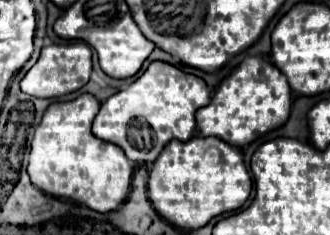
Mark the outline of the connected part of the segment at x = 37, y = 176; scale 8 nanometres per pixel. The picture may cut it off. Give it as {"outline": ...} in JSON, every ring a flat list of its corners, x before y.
{"outline":[[80,94,76,100,50,104,34,132,28,174,32,184,50,196,70,198,96,212,112,212,128,196,134,164,126,160,122,148,90,132,98,110,100,102,92,94]]}

